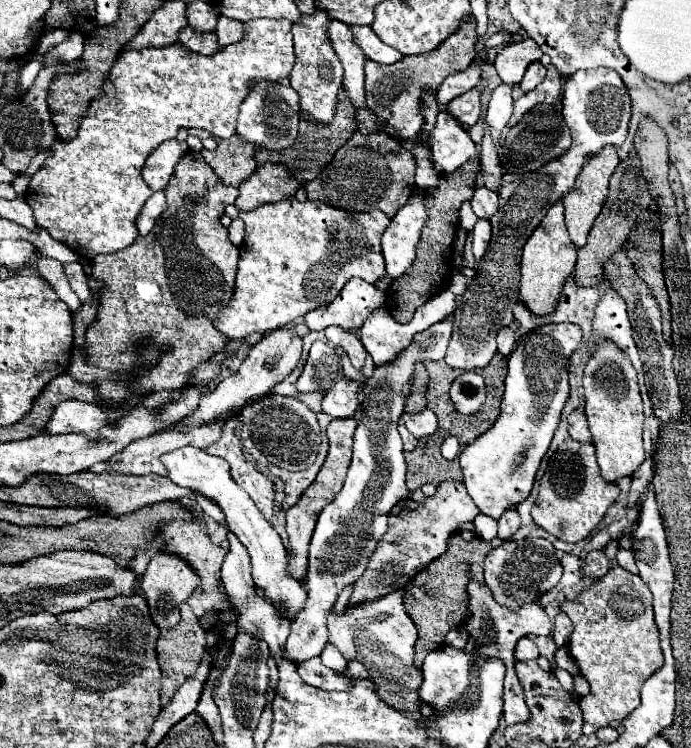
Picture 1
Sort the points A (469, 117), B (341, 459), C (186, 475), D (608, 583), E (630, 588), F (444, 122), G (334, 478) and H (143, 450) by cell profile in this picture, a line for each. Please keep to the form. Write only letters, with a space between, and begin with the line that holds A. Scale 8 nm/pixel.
A
B G
C
D E
F
H

